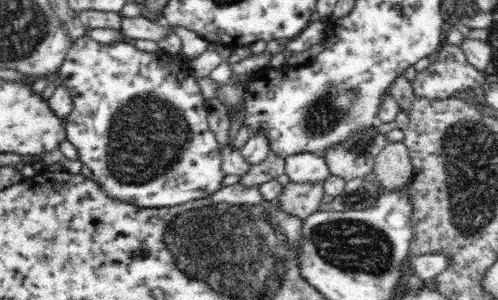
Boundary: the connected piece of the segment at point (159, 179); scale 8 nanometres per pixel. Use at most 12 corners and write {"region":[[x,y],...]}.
{"region":[[73,41],[65,138],[108,198],[222,188],[178,54]]}

